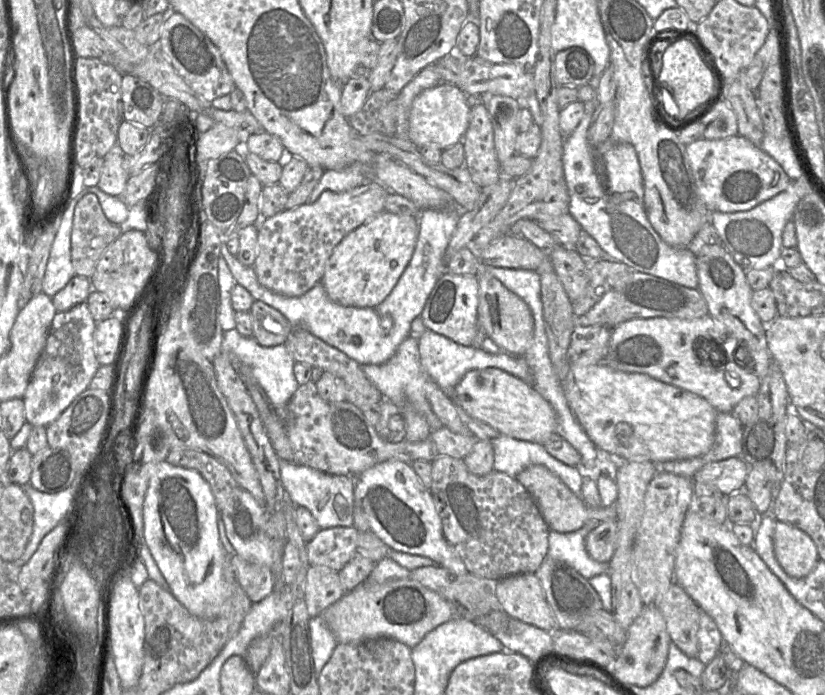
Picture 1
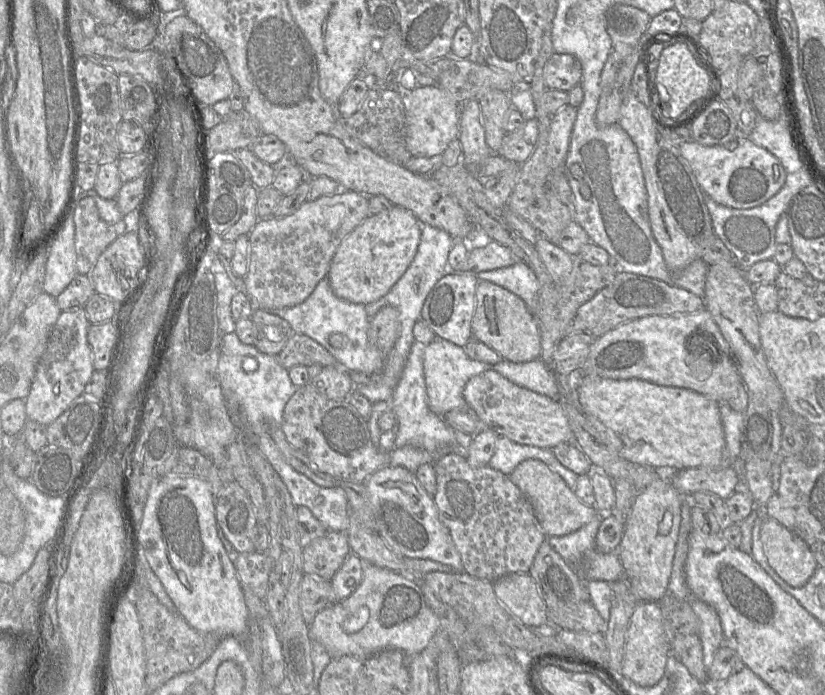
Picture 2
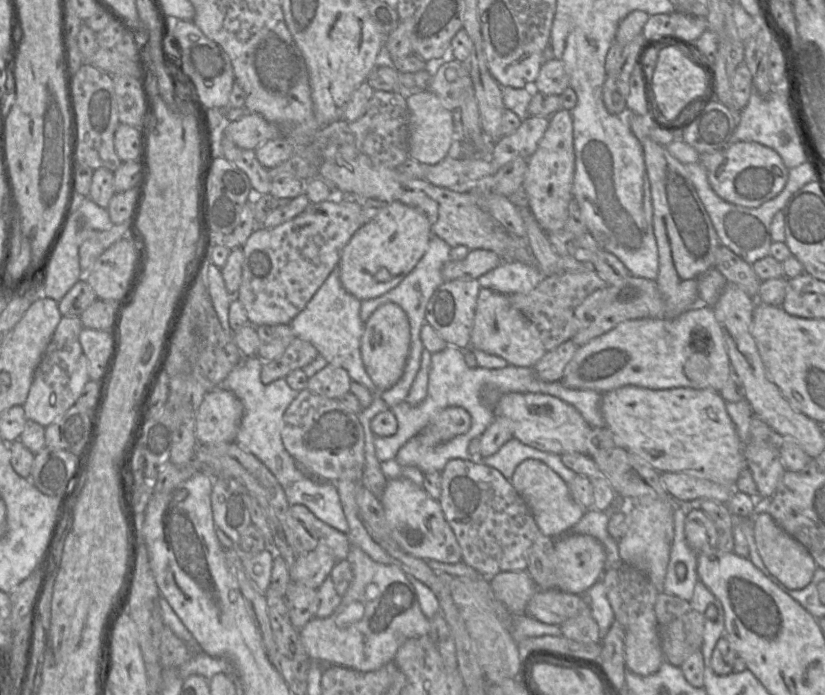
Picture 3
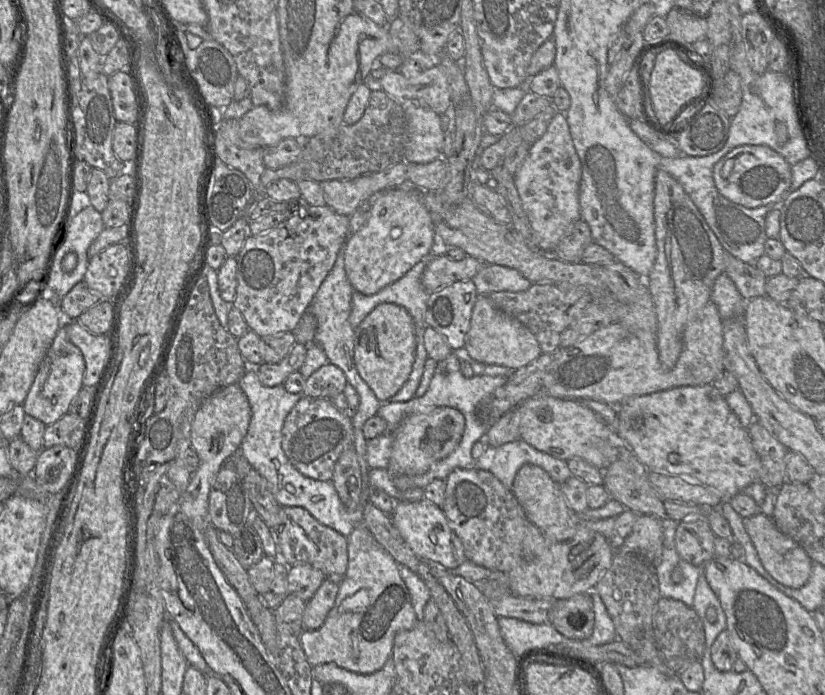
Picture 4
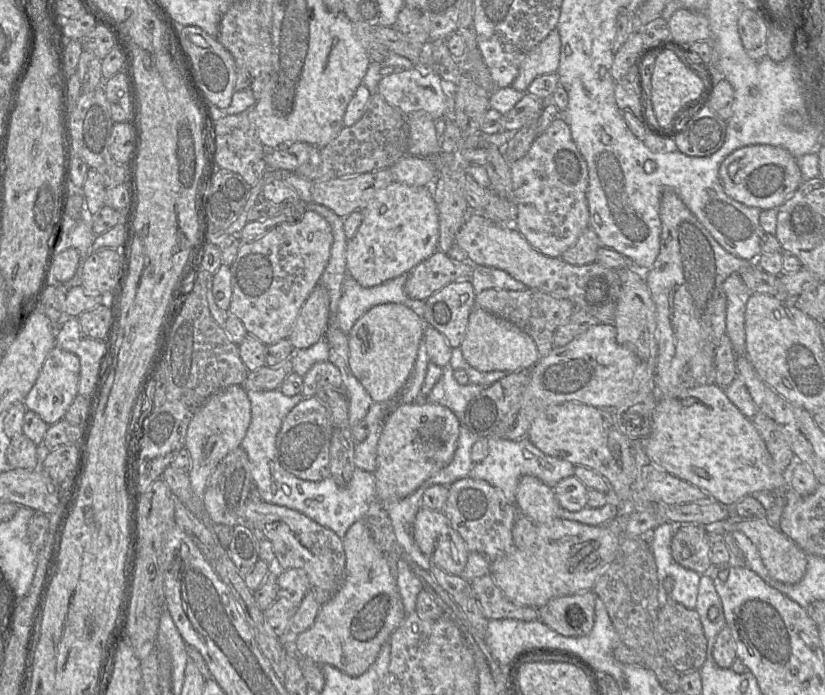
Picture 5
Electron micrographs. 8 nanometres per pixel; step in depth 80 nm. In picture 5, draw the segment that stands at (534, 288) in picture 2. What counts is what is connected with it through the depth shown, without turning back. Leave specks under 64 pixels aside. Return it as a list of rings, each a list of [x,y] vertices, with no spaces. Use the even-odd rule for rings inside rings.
[[[480,265],[474,266],[471,284],[476,295],[488,289],[511,291],[524,291],[528,289],[525,284],[513,278],[506,271]]]

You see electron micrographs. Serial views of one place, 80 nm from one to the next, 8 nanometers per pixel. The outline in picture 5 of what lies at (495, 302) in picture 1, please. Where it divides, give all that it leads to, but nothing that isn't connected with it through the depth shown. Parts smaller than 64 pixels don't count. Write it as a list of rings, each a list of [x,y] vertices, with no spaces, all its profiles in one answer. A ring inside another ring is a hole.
[[[474,305],[470,313],[466,335],[460,349],[469,365],[481,372],[496,370],[517,372],[522,369],[531,369],[540,359],[537,346],[527,333],[515,324],[477,305]]]

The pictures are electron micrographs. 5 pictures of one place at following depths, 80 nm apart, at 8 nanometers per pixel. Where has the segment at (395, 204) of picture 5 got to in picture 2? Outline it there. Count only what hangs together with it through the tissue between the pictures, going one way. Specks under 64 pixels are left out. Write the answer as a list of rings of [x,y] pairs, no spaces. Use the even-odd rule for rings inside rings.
[[[394,205],[389,210],[368,216],[337,248],[327,278],[335,295],[355,304],[367,305],[384,297],[407,271],[421,241],[421,223],[408,209]]]

